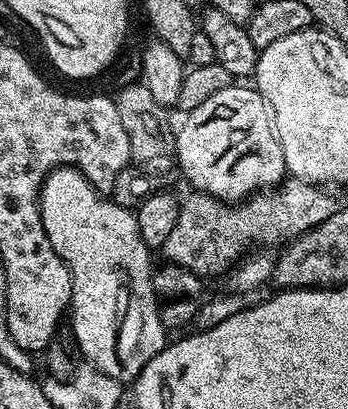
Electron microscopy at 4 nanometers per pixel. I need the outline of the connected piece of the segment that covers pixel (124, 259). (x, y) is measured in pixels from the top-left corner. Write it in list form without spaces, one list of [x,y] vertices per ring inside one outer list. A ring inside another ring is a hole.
[[[56,167],[40,187],[40,216],[46,237],[50,237],[50,245],[54,245],[54,253],[62,257],[72,274],[75,294],[70,304],[70,329],[80,346],[80,355],[88,358],[95,370],[106,373],[106,377],[121,385],[131,383],[166,345],[166,328],[160,320],[160,309],[152,288],[154,262],[148,256],[151,255],[150,248],[142,241],[142,233],[138,233],[135,214],[118,205],[115,199],[105,197],[78,168]],[[88,291],[112,292],[109,295],[91,295]]]

